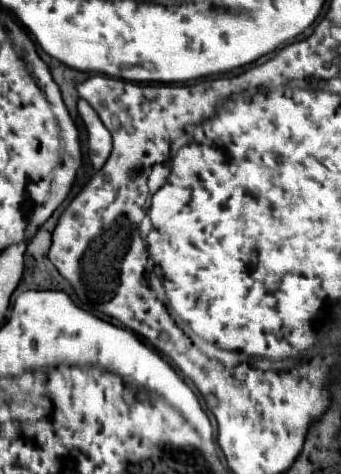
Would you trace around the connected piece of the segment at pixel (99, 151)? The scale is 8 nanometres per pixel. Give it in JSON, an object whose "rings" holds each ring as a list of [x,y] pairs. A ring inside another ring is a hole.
{"rings":[[[84,99],[78,101],[78,115],[84,121],[86,131],[88,131],[88,159],[92,163],[94,171],[98,171],[106,163],[106,159],[110,157],[110,151],[112,151],[110,131],[102,125],[96,111]]]}

